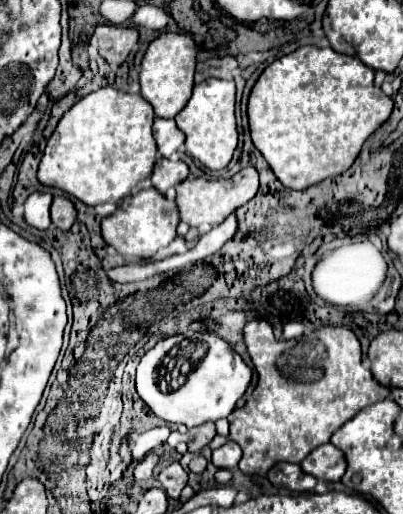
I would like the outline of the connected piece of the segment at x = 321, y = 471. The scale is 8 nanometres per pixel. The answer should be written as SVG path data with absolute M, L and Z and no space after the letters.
M331 443L317 447L311 451L311 455L307 455L307 459L301 461L301 469L305 473L311 473L315 479L323 481L339 481L345 473L345 467L347 463L343 453Z

